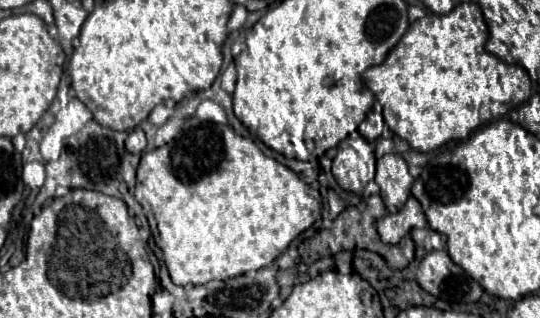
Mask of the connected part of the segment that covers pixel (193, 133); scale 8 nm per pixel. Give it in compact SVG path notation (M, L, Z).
M187 118L177 134L177 138L153 152L147 152L141 156L141 164L137 170L137 190L135 190L135 198L137 202L143 206L145 214L151 214L153 220L157 222L157 230L159 230L159 248L163 250L163 260L165 266L169 270L169 276L175 284L185 286L185 284L207 284L211 280L227 280L233 276L241 276L249 270L259 270L263 266L267 266L269 262L273 262L279 254L283 254L289 246L289 242L299 236L303 230L307 230L315 218L321 212L321 194L311 188L309 184L305 184L293 170L289 170L287 166L279 164L277 160L265 156L257 144L251 138L243 138L239 134L233 134L231 126L221 126L221 124L209 124L209 122L201 122L199 118Z

